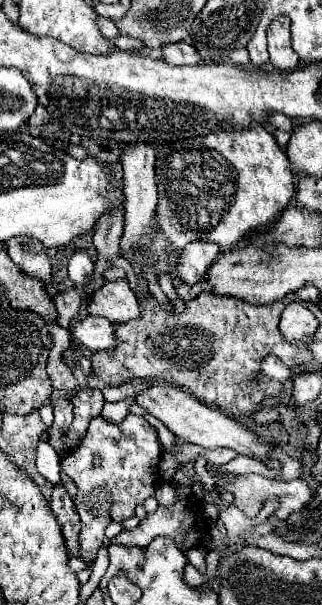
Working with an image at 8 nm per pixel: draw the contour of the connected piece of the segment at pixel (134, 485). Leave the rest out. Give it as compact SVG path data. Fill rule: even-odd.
M127 415L119 425L107 423L103 417L95 417L79 447L65 455L61 469L75 481L79 489L75 497L75 509L81 519L79 551L87 563L95 561L97 551L103 545L107 525L133 517L135 507L143 505L147 497L153 497L159 459L161 443L157 431L147 423L145 417L137 415ZM95 455L101 457L101 467L93 467Z

